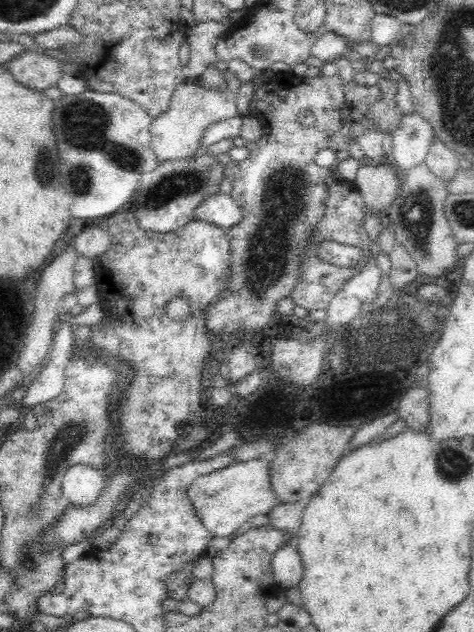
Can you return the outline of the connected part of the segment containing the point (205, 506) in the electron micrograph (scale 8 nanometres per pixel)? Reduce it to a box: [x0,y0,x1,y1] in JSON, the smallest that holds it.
[187,457,277,537]

